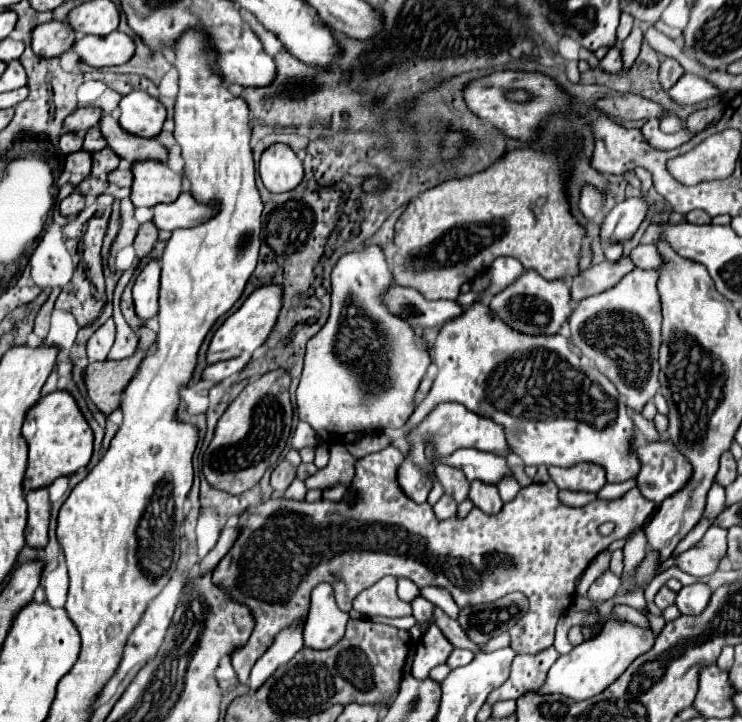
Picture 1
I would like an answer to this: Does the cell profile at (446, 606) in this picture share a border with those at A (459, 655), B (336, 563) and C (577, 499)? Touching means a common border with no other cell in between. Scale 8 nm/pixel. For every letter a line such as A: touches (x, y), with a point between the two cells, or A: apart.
A: apart
B: touches (444, 588)
C: apart

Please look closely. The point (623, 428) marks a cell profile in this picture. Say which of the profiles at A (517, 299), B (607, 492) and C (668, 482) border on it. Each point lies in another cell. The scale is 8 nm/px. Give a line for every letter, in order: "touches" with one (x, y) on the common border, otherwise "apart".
A: touches (515, 328)
B: touches (620, 481)
C: touches (639, 467)

